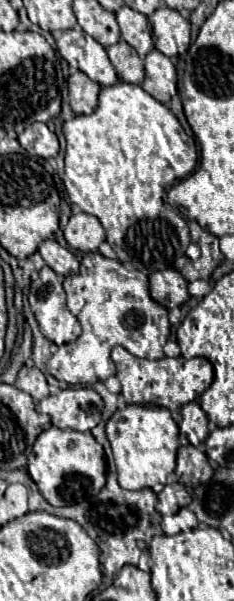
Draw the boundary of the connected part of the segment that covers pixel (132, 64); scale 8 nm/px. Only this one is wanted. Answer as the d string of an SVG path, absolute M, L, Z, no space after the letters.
M119 40L115 46L109 46L107 52L109 52L109 60L115 66L121 82L133 82L133 84L143 82L145 78L143 60L125 40Z

